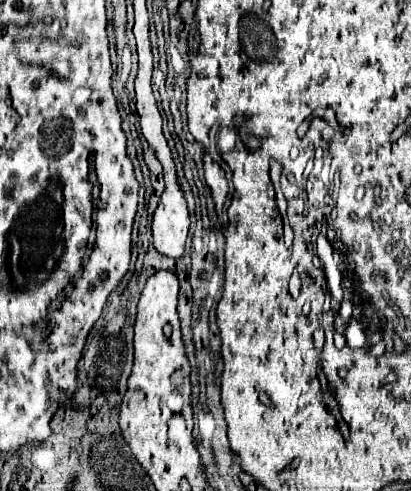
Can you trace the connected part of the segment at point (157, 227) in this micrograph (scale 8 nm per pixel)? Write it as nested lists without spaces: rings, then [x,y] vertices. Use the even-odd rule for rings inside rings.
[[[158,157],[164,167],[166,191],[162,193],[162,201],[152,217],[152,239],[158,253],[168,255],[172,259],[180,259],[184,253],[184,243],[188,237],[190,217],[184,193],[176,181],[174,161],[172,157]]]

